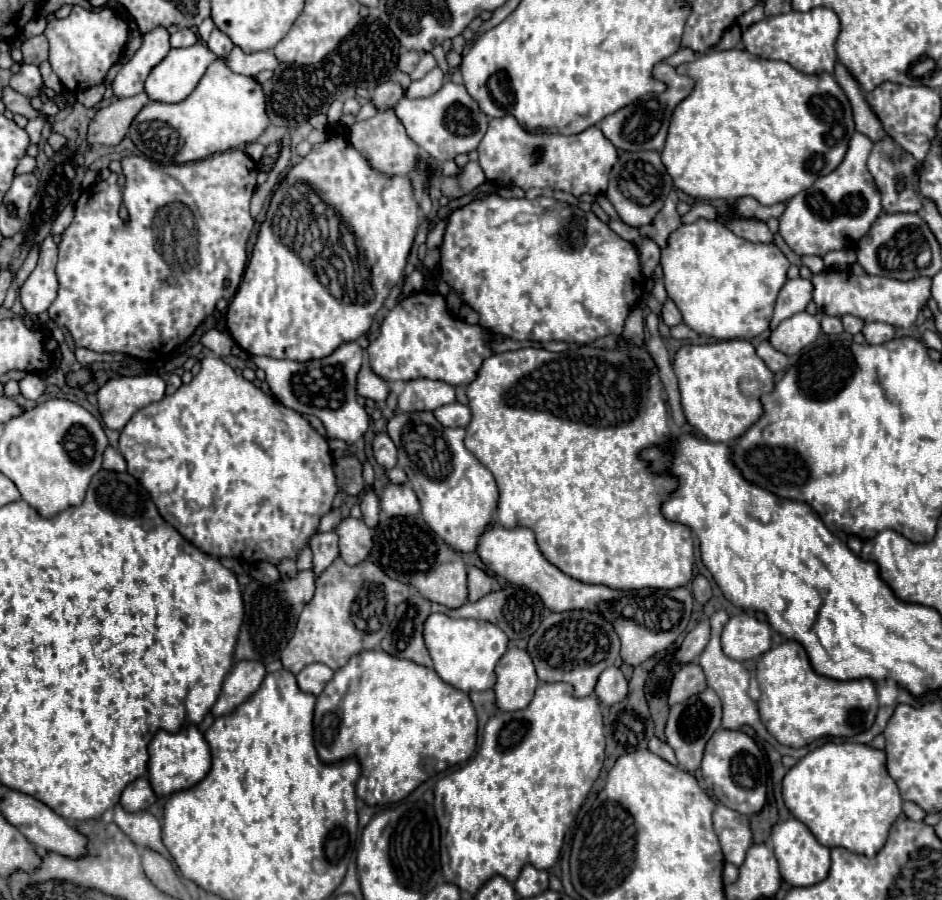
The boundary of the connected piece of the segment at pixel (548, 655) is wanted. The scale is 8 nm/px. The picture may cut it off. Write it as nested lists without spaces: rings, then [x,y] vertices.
[[[564,611],[564,613],[550,613],[548,617],[542,619],[538,631],[528,639],[526,651],[530,651],[530,657],[534,659],[536,675],[538,675],[540,681],[570,683],[574,687],[574,697],[588,697],[588,695],[594,693],[598,675],[606,667],[612,667],[614,661],[618,659],[620,643],[618,643],[618,637],[616,637],[612,625],[606,623],[602,617],[598,617],[594,613],[588,613],[588,611]]]

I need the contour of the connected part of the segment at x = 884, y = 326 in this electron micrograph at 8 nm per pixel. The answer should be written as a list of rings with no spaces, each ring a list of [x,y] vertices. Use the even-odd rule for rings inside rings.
[[[866,323],[862,329],[862,335],[864,335],[866,343],[882,345],[882,343],[888,343],[890,339],[896,337],[896,329],[888,323]]]

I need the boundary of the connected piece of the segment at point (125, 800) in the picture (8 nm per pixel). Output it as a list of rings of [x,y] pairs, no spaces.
[[[140,777],[124,789],[120,805],[126,807],[126,811],[130,811],[130,813],[138,813],[138,811],[146,811],[154,801],[156,801],[156,795],[154,795],[148,779]]]

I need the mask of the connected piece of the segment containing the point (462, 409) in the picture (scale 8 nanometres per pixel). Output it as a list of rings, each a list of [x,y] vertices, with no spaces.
[[[450,403],[444,407],[438,407],[434,411],[434,417],[444,425],[444,427],[466,427],[470,423],[470,409],[460,403]]]

